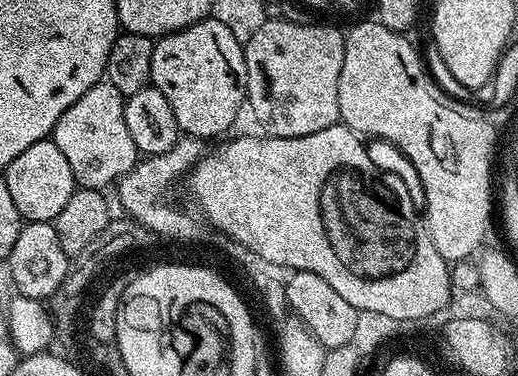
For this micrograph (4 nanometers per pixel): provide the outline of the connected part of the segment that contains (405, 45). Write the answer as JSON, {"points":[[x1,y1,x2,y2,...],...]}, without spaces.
{"points":[[378,20,371,22,359,22,350,31,346,31,343,43,345,44,345,60,341,64,341,72,339,73,339,83,337,84,337,104,339,105,339,117,342,125,355,131,360,136,368,136,372,134,375,138,384,138,387,142,392,142,405,157,411,161,413,169,419,173,419,182,423,185,425,193,431,197,431,203,428,204,427,210,425,206,426,224,429,236,433,240,433,244,437,248,437,252,441,252,441,256,449,264,461,262,470,259,474,255,478,246,481,245,489,237,487,229,491,226,491,214,493,218,493,159,497,154,497,136,495,140,495,130,491,127,491,122,479,110,474,110,467,100,460,100,451,97,435,82,434,77,428,73,428,68,421,57,420,51,413,43,407,39,406,33,398,30,390,30,379,23]]}

